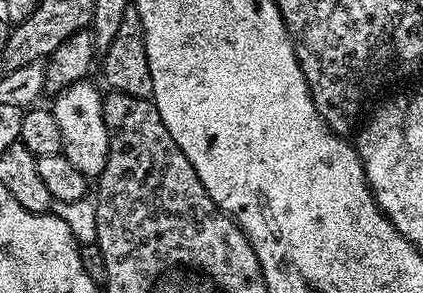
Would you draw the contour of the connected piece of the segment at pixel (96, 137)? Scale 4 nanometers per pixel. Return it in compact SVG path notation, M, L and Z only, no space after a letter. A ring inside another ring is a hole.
M87 79L72 83L64 91L53 98L52 108L56 115L56 123L60 126L62 154L73 163L87 179L101 177L108 163L110 144L108 143L108 127L104 123L104 107L102 106L103 90L93 85L93 80Z

